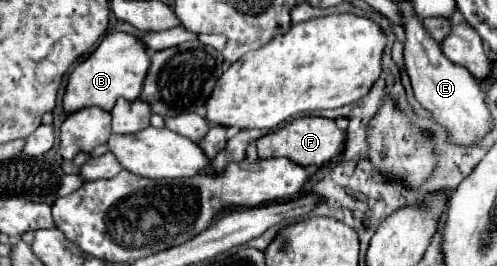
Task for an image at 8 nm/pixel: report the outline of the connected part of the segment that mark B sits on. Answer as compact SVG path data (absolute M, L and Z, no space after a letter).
M124 32L106 34L98 44L98 48L70 72L66 82L66 92L62 98L64 114L72 114L76 110L82 110L84 106L86 108L98 106L110 112L118 98L136 100L142 90L148 66L150 66L150 56L146 54L144 44L136 36Z

